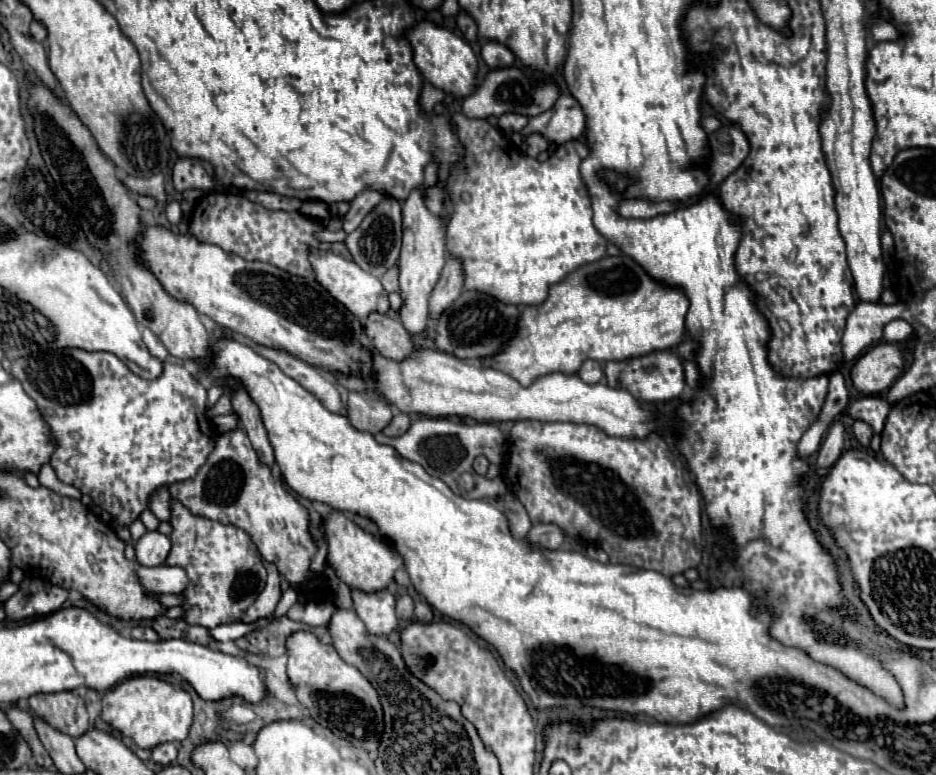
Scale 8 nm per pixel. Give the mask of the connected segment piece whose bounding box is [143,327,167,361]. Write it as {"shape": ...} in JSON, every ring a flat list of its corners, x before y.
{"shape":[[143,329,143,341,145,341,145,345,147,345,147,349,151,351,151,355,155,355,155,357,159,357,161,361,167,357,167,349,163,347,163,343,159,341,159,337,151,331,151,329]]}

